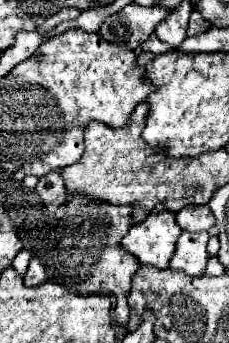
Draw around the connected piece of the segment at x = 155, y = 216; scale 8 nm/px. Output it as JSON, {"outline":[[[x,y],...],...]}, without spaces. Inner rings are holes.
{"outline":[[[165,205],[155,207],[147,217],[149,223],[137,223],[123,237],[123,247],[129,249],[139,263],[155,265],[157,269],[167,269],[175,253],[177,237],[181,227],[175,221],[175,213]]]}

